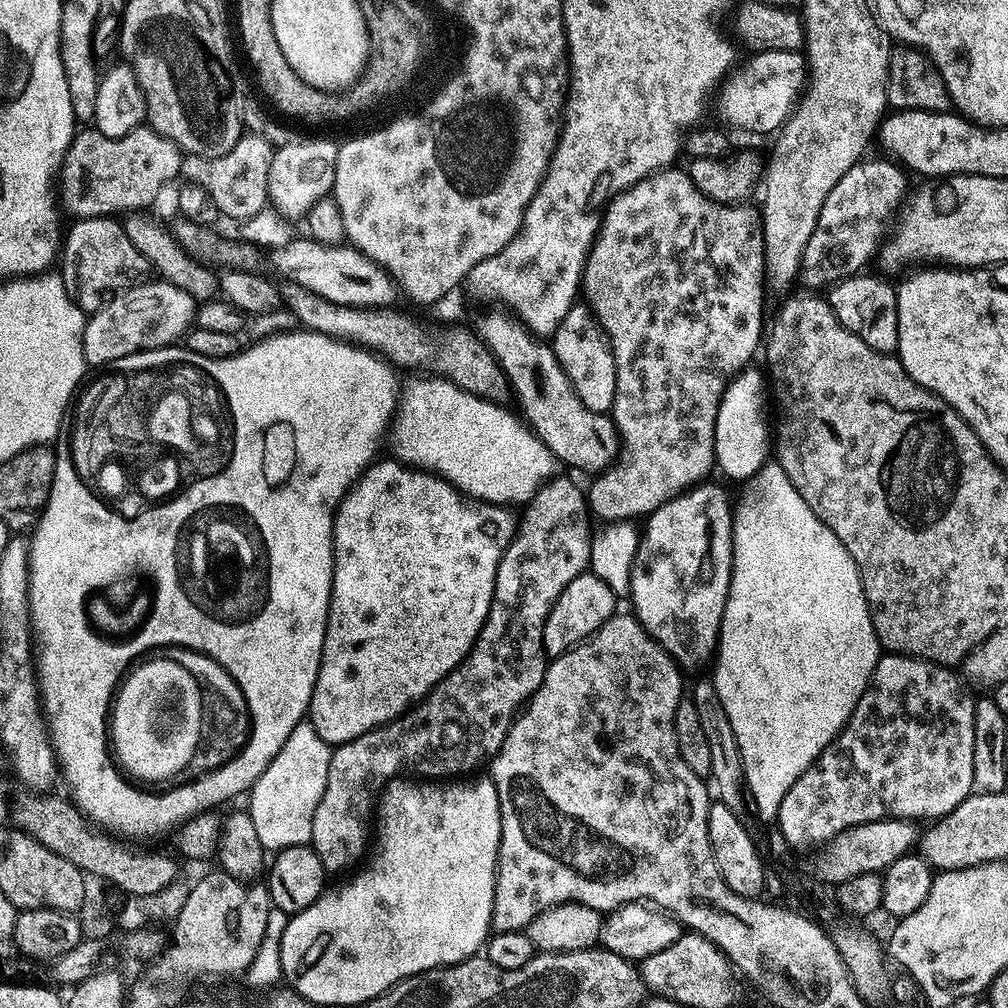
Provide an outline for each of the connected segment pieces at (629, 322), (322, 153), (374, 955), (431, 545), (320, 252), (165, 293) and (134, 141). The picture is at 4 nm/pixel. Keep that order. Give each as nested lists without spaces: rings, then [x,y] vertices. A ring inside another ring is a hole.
[[[669,166],[662,168],[659,171],[653,172],[644,177],[643,180],[637,181],[636,184],[629,185],[613,195],[612,199],[608,201],[606,207],[602,212],[602,219],[600,222],[600,231],[596,233],[595,240],[592,241],[591,248],[588,249],[588,255],[584,261],[584,270],[582,273],[582,296],[585,296],[587,307],[590,309],[591,315],[594,317],[596,323],[600,326],[604,336],[607,339],[608,347],[611,348],[614,366],[616,367],[616,393],[613,394],[613,402],[610,409],[610,416],[615,421],[616,427],[619,429],[619,436],[622,439],[623,447],[628,448],[628,465],[625,466],[624,472],[614,472],[615,470],[601,471],[596,481],[592,484],[592,489],[587,489],[586,499],[590,505],[591,511],[596,512],[600,516],[608,516],[609,521],[615,522],[617,520],[628,520],[629,518],[636,518],[632,516],[647,517],[649,514],[661,508],[666,502],[670,502],[675,496],[680,496],[683,492],[688,491],[690,488],[695,488],[701,482],[709,479],[708,471],[713,470],[716,464],[715,456],[715,424],[718,418],[719,406],[723,400],[724,391],[728,388],[729,381],[732,380],[737,373],[744,371],[749,367],[750,362],[748,359],[756,352],[756,347],[761,347],[762,334],[760,338],[760,331],[765,331],[766,322],[764,326],[764,296],[766,297],[766,285],[764,283],[764,225],[762,223],[762,216],[759,211],[756,212],[748,204],[740,204],[744,202],[721,202],[719,199],[713,199],[695,185],[691,180],[689,173],[682,167]]]
[[[296,140],[277,147],[272,153],[268,198],[271,207],[288,222],[307,217],[308,212],[332,192],[335,178],[337,141]]]
[[[491,775],[479,776],[452,778],[447,782],[441,782],[436,778],[397,778],[384,787],[378,797],[380,829],[377,832],[375,829],[374,843],[371,845],[366,863],[359,869],[361,872],[353,880],[346,881],[340,889],[329,887],[321,892],[320,897],[313,904],[306,906],[306,910],[295,913],[285,928],[285,934],[281,940],[282,976],[299,996],[318,1006],[324,1006],[324,1004],[358,1006],[362,1002],[373,1000],[375,996],[382,995],[387,988],[393,988],[396,983],[408,976],[416,976],[420,972],[446,964],[458,964],[461,960],[467,960],[469,956],[477,955],[485,947],[492,923],[496,859],[500,849],[500,803]]]
[[[395,458],[387,459],[381,464],[373,462],[364,469],[364,473],[344,495],[332,522],[332,587],[336,589],[336,600],[330,598],[328,603],[322,662],[307,711],[314,730],[318,730],[318,734],[330,746],[350,742],[366,734],[371,728],[388,724],[396,717],[404,715],[409,708],[423,700],[447,672],[453,672],[467,658],[468,651],[488,617],[500,559],[504,557],[505,548],[512,543],[512,538],[518,531],[518,520],[507,512],[509,509],[505,505],[471,499],[447,480],[431,472],[417,470]],[[340,588],[404,588],[404,592],[372,592],[372,612],[340,612]]]
[[[292,238],[271,253],[272,268],[278,275],[285,276],[285,281],[304,287],[332,303],[371,307],[388,306],[395,301],[392,299],[398,292],[392,277],[372,260],[367,260],[358,249],[351,246],[327,248],[314,239],[303,239]]]
[[[159,278],[133,284],[115,293],[87,317],[84,325],[85,365],[103,366],[106,362],[114,362],[114,358],[175,345],[179,341],[176,339],[180,335],[181,339],[193,327],[196,308],[198,301],[186,294],[186,290],[178,290],[178,286]]]
[[[139,126],[124,137],[106,137],[97,130],[77,131],[64,151],[64,158],[58,167],[58,204],[72,215],[72,218],[89,216],[112,216],[132,214],[137,210],[148,210],[160,196],[160,191],[180,172],[182,153],[174,142],[158,134],[151,126]]]

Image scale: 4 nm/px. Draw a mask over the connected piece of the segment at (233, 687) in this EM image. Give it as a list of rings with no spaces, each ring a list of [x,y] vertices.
[[[166,644],[147,648],[143,655],[144,660],[163,660],[165,657],[177,660],[187,672],[200,681],[201,685],[206,686],[207,691],[209,688],[220,699],[217,704],[205,703],[200,745],[194,750],[186,769],[189,777],[204,776],[234,759],[236,753],[248,742],[250,709],[244,700],[244,689],[236,683],[236,677],[228,673],[227,668],[223,668],[209,653],[198,652],[194,648],[186,648],[179,644]]]

